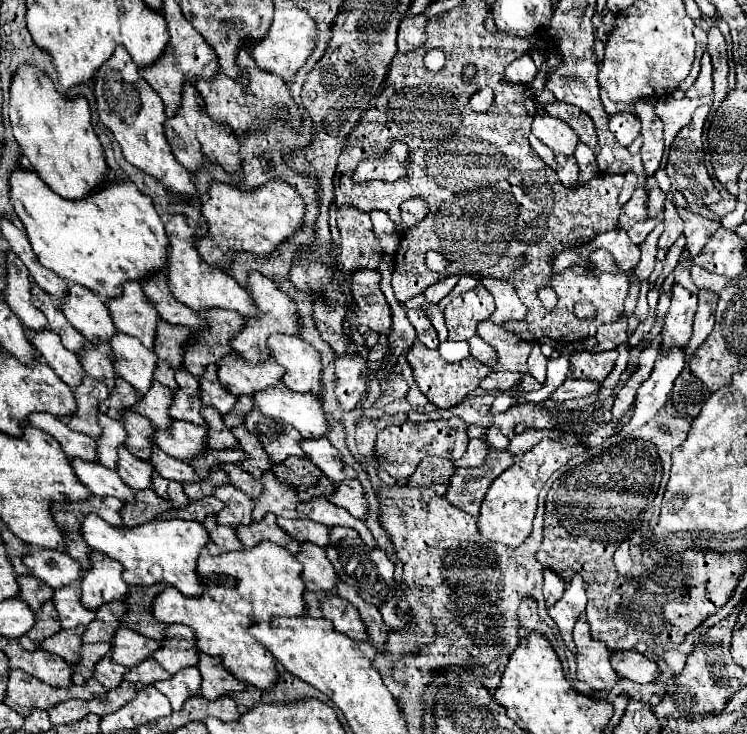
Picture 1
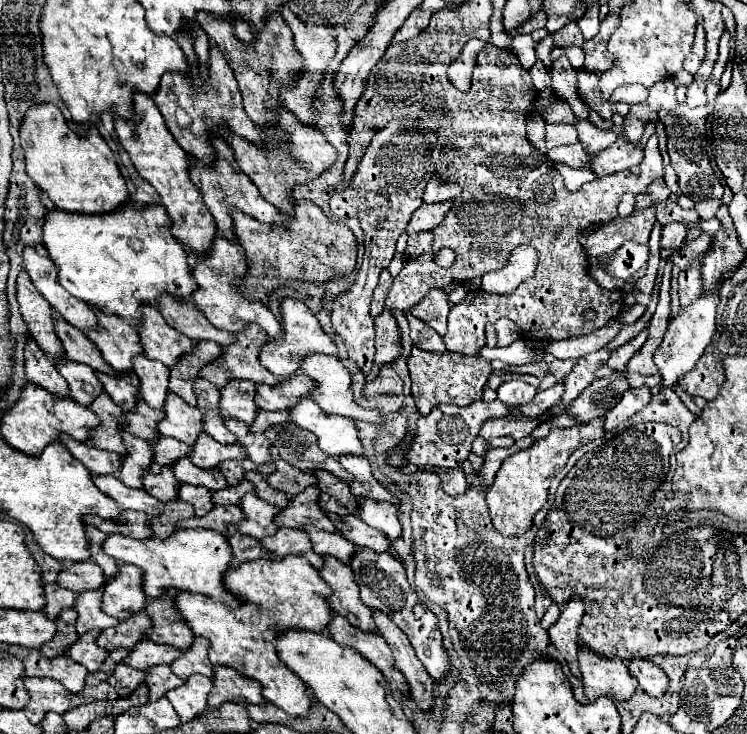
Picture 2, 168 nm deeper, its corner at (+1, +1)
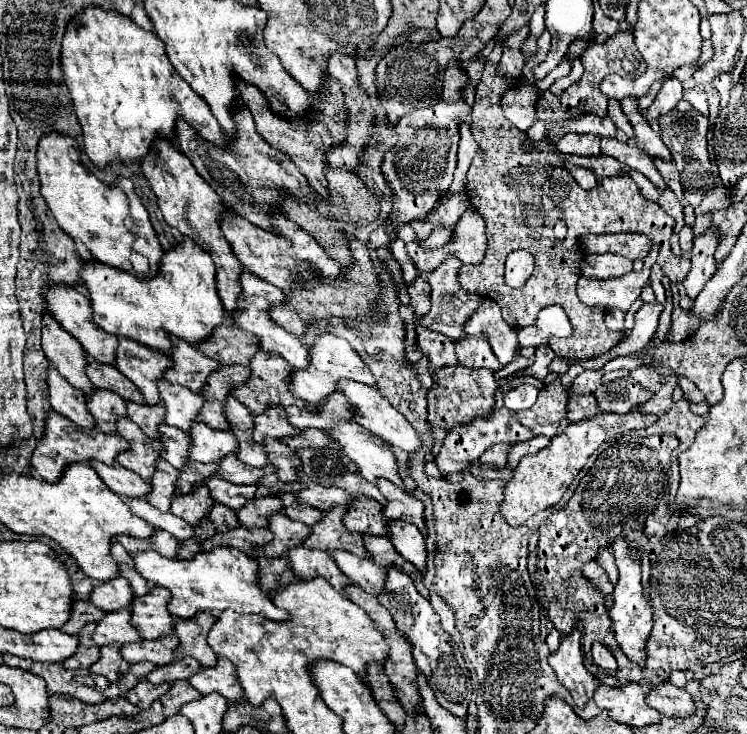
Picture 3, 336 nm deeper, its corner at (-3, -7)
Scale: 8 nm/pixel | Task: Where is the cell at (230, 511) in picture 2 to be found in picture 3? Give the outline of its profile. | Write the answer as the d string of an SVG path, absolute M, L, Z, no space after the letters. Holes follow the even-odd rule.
M232 528L226 532L218 532L212 538L204 540L202 548L204 550L212 550L214 546L234 546L242 552L246 552L248 556L256 556L256 552L252 550L252 546L262 546L268 544L272 540L272 532L268 528Z

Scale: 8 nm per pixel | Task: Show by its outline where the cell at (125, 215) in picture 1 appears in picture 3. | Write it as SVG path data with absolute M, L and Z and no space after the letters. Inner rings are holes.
M190 238L164 250L158 272L146 278L102 264L96 258L80 260L80 264L78 274L88 290L94 322L114 336L132 338L168 354L168 334L176 334L182 340L196 344L208 338L212 330L222 324L224 310L216 294L212 258Z

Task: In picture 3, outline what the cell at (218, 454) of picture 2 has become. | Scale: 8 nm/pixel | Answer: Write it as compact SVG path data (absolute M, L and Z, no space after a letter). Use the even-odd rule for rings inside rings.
M228 454L220 460L218 472L216 476L232 482L232 484L258 484L258 480L266 474L274 474L276 468L272 464L264 466L264 468L252 468L244 462L240 462L234 454Z

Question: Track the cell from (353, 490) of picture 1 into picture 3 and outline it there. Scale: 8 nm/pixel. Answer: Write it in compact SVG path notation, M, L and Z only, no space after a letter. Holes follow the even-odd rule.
M390 520L388 522L388 538L392 540L394 548L412 562L418 570L424 570L426 564L426 544L424 536L414 524L408 524L404 520Z

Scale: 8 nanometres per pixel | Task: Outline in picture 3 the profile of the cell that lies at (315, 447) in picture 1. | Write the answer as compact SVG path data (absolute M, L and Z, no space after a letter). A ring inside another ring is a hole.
M378 478L376 488L386 498L384 504L384 516L388 520L406 520L420 528L420 532L426 536L426 524L424 524L424 504L400 490L400 486L394 486L390 480Z

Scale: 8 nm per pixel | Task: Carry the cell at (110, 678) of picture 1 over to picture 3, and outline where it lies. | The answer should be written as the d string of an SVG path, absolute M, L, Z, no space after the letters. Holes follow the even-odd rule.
M140 680L132 690L126 692L126 700L138 708L148 708L152 704L152 700L160 698L166 690L170 688L170 684L152 684L148 680Z

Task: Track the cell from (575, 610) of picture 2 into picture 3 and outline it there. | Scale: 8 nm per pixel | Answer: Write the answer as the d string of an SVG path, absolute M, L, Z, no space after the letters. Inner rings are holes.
M574 628L572 634L562 636L560 648L554 654L550 654L550 666L554 668L560 682L572 692L576 706L582 708L594 694L596 678L584 668L580 638L582 636L578 628Z

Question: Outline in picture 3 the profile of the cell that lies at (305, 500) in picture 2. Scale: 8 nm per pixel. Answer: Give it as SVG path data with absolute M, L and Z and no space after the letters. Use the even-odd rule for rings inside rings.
M332 506L324 512L322 520L310 528L310 536L304 540L304 548L316 550L346 550L356 556L366 556L362 534L346 532L342 516L346 514L344 506Z

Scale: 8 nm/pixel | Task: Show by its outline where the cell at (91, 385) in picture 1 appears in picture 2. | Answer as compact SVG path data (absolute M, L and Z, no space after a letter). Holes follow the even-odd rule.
M100 394L92 402L90 410L100 418L100 426L92 432L90 442L100 450L118 452L124 456L124 442L120 440L120 424L124 422L124 410L116 406L108 394Z

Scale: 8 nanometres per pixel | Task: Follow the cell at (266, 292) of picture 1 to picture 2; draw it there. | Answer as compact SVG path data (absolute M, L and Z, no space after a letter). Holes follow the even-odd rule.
M288 298L282 302L282 328L284 328L284 340L270 340L262 352L260 352L260 362L264 368L268 368L272 374L284 378L284 376L292 376L292 372L300 370L300 364L304 360L306 354L314 354L314 352L322 352L322 354L330 354L330 356L340 356L338 348L334 346L332 338L322 330L320 322L316 320L316 316L306 308L304 302Z

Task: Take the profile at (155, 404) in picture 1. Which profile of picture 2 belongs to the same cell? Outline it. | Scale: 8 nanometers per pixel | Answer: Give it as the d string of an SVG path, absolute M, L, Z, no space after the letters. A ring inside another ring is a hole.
M170 392L166 398L164 412L166 412L166 418L158 424L160 434L172 436L192 446L198 440L202 432L202 424L204 424L200 410L188 406L180 396Z

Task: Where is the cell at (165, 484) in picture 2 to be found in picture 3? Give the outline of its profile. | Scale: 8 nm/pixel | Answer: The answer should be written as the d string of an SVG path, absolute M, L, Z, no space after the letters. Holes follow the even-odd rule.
M196 484L192 492L188 494L176 494L172 498L170 512L178 518L186 520L188 524L196 524L200 518L204 518L212 506L212 498L208 494L208 488L204 484Z

